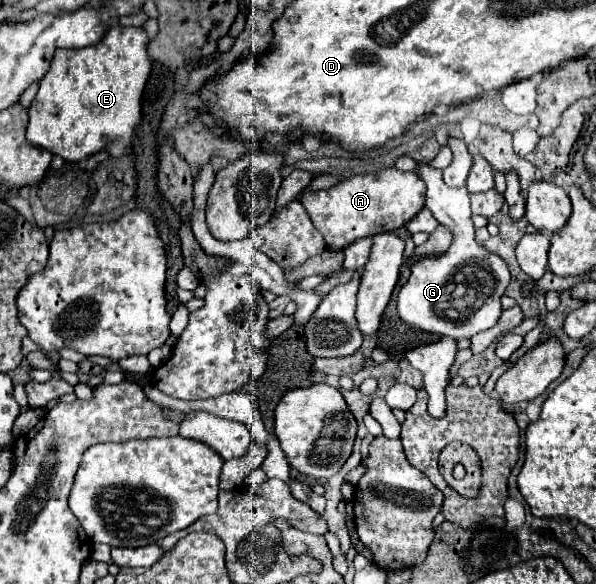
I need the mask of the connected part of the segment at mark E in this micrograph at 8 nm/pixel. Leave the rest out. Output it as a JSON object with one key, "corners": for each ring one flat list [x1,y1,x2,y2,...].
{"corners":[[113,24,107,36,89,48,81,50,57,50,51,62,49,72,39,84,35,100,29,108,29,124,27,124,27,140,33,146,49,150,55,156,61,156,67,162,81,162,99,152,107,152,109,156,127,156,133,148,133,138,141,124,141,100,147,78,151,74,151,64,147,56,147,34,141,28,123,28]]}

